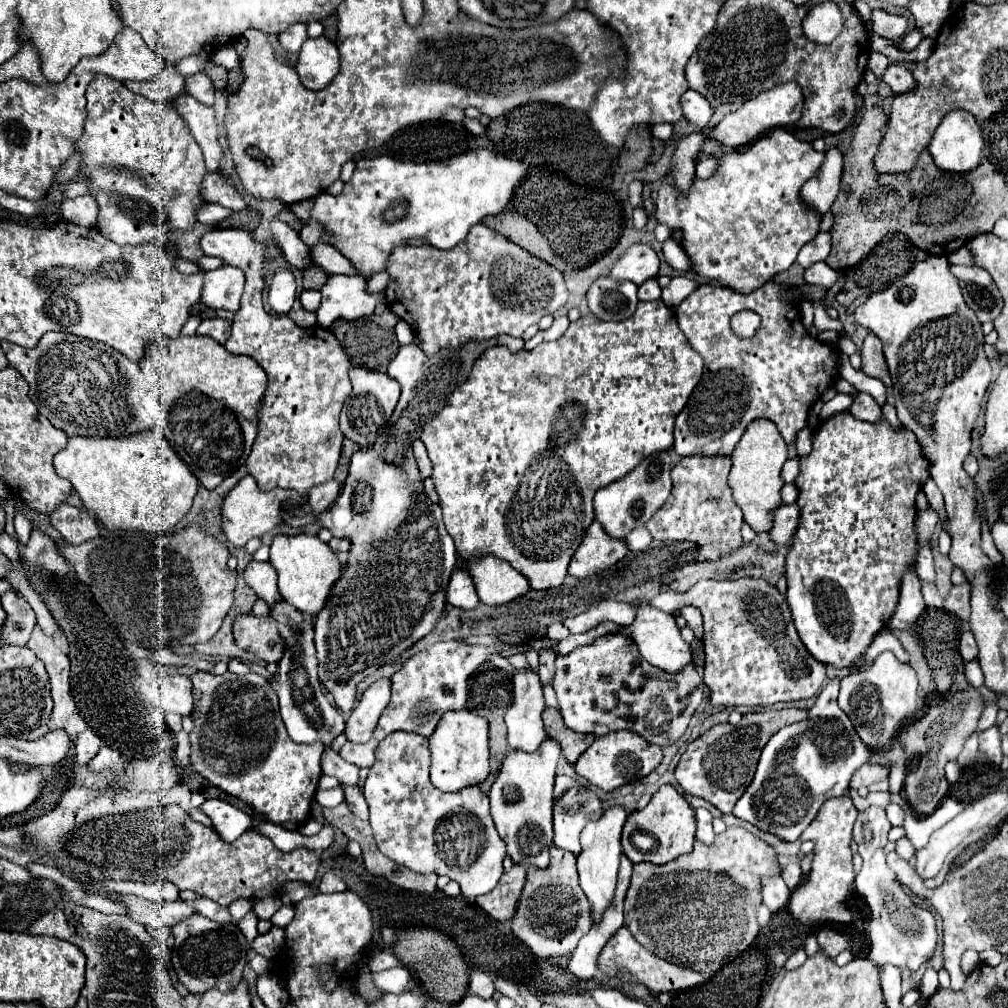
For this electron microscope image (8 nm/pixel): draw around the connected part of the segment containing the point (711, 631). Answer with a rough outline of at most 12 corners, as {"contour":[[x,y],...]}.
{"contour":[[762,579],[700,581],[652,607],[704,617],[716,707],[816,697],[826,665]]}

